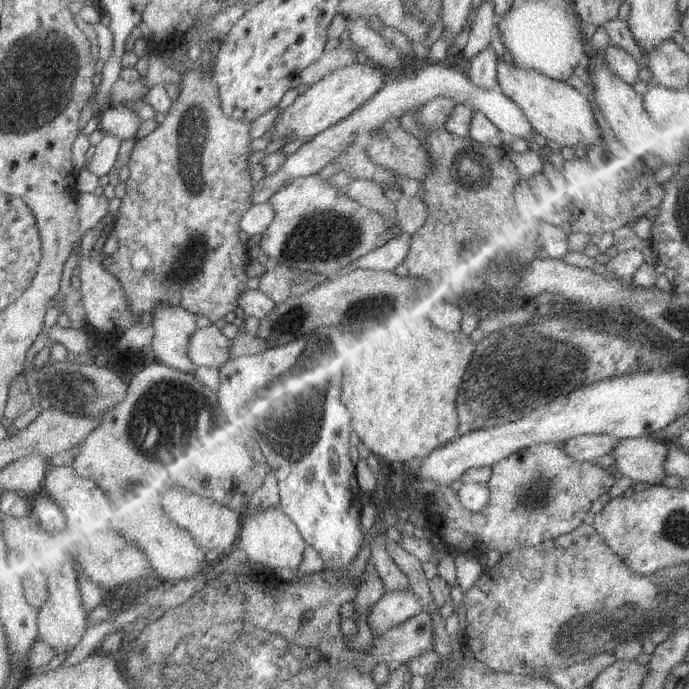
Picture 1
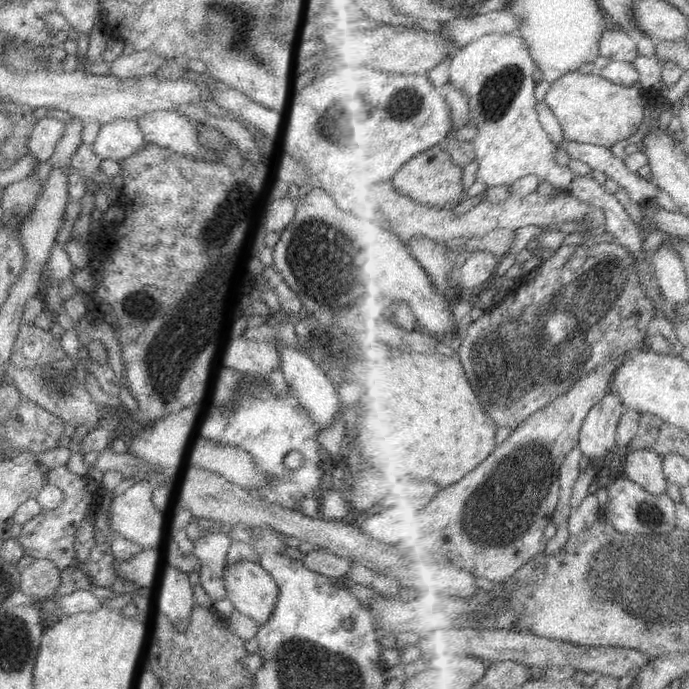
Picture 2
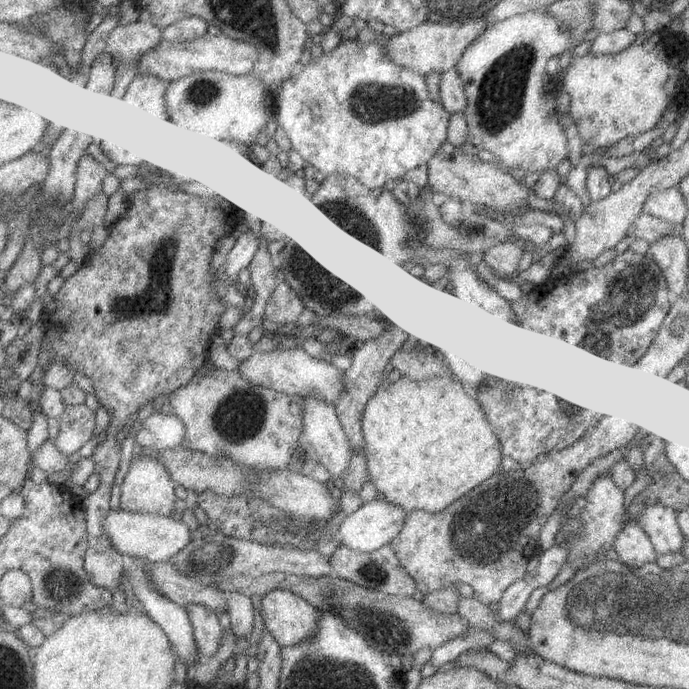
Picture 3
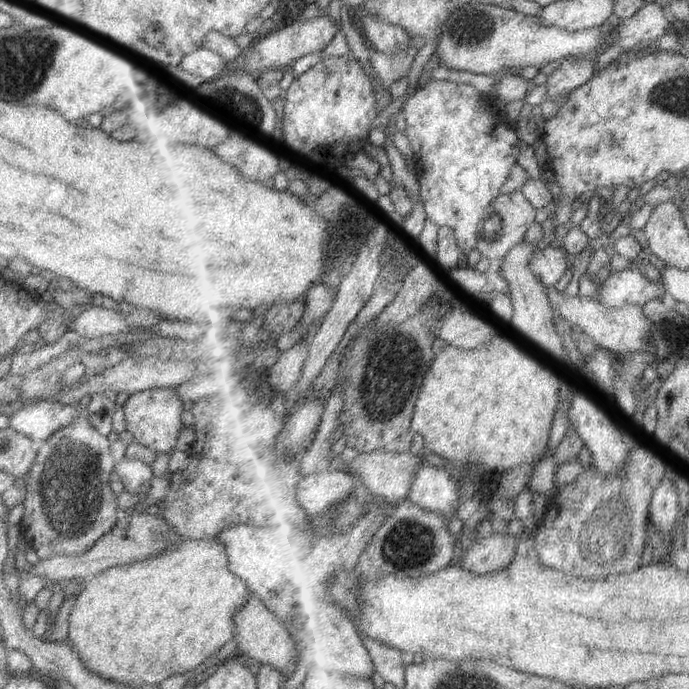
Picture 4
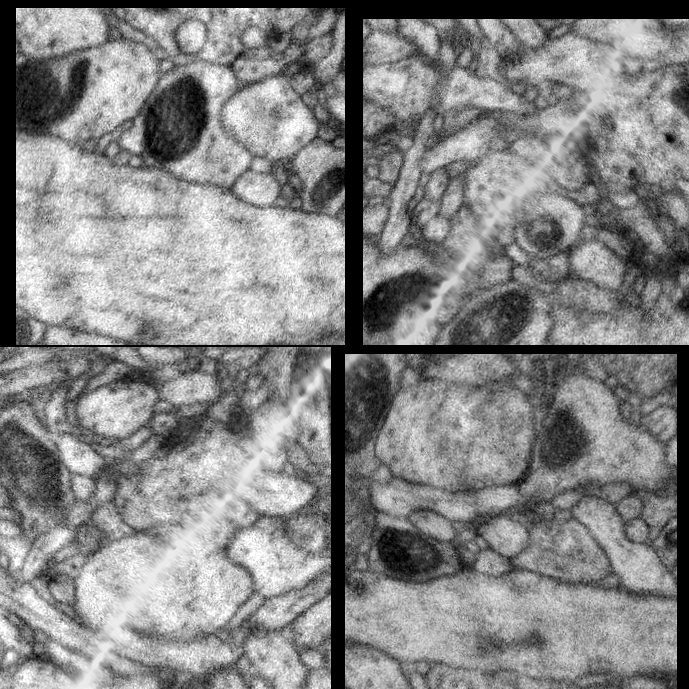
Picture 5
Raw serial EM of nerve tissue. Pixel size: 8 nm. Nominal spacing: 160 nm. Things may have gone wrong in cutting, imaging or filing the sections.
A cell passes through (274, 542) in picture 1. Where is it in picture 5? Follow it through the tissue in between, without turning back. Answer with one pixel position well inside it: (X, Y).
(373, 675)

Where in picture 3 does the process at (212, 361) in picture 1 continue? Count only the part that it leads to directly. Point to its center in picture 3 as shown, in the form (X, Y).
(293, 372)

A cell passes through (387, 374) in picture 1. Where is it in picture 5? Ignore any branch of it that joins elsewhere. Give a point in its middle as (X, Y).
(443, 440)

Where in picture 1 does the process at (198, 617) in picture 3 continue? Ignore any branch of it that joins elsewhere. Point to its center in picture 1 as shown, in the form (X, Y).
(172, 553)

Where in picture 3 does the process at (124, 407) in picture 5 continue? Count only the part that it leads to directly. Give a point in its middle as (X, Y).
(147, 489)

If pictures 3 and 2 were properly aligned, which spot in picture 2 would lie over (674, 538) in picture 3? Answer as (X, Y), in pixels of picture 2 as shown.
(674, 497)

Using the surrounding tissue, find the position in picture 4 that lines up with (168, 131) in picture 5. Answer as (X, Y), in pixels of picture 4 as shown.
(155, 89)

